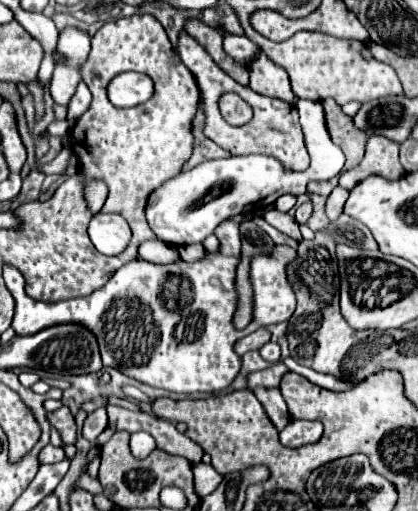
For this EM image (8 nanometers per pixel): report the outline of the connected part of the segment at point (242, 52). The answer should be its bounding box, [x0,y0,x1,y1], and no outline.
[223,34,261,66]

